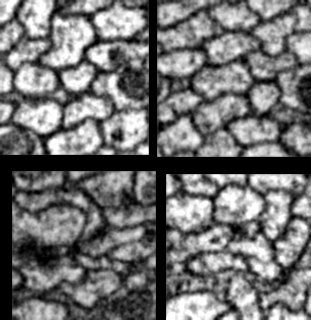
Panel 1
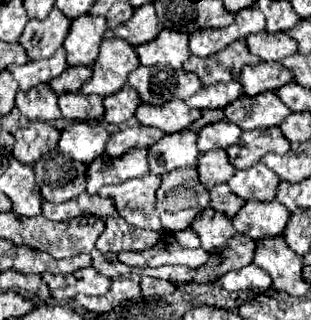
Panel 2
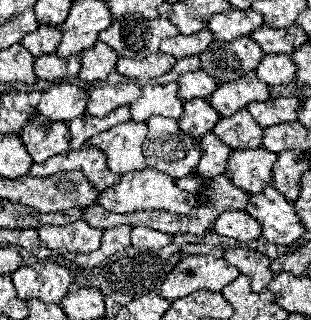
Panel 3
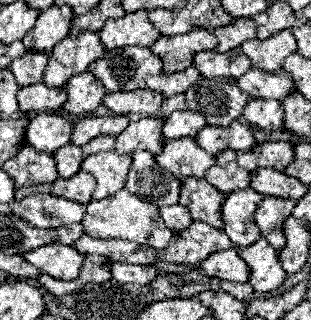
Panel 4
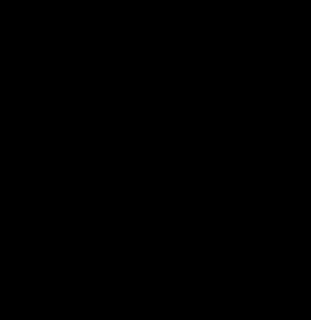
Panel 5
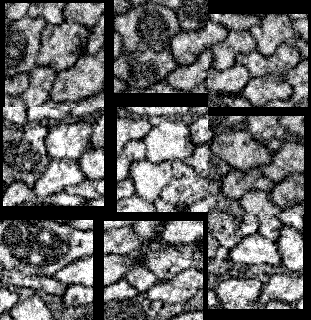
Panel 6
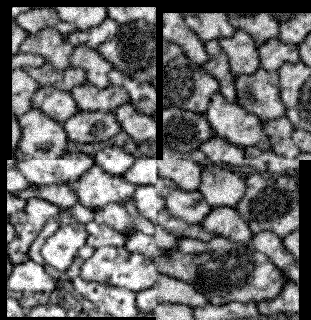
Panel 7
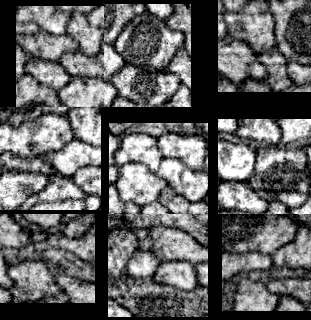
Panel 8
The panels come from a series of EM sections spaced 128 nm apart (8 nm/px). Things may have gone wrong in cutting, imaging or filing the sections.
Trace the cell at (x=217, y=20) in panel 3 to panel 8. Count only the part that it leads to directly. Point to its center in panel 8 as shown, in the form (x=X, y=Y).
(x=97, y=67)

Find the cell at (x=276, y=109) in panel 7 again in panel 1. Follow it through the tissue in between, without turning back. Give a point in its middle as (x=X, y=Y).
(x=37, y=6)

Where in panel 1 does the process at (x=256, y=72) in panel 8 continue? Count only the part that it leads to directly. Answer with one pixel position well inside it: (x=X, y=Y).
(x=71, y=34)

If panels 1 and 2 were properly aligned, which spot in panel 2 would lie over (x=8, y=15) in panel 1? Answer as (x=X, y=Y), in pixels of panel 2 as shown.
(x=54, y=36)

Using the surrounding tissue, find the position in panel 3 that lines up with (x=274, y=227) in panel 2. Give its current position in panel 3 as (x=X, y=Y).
(x=257, y=168)

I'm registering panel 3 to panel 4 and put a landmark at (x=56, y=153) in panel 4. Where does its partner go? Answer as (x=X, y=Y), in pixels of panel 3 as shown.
(x=75, y=129)

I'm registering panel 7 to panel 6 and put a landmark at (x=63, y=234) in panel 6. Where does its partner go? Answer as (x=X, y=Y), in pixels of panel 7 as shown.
(x=210, y=259)

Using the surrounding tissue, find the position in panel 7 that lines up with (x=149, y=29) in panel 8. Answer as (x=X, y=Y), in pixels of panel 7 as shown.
(x=185, y=78)

